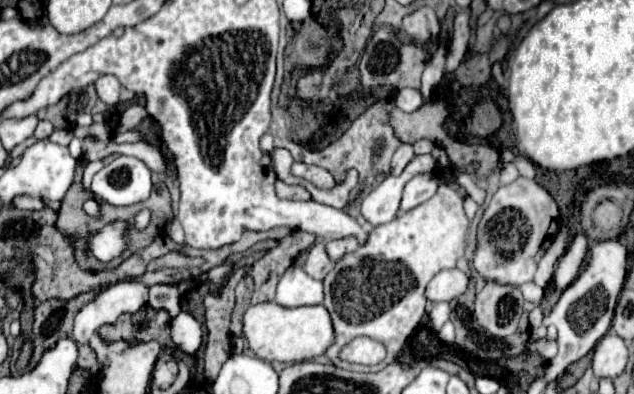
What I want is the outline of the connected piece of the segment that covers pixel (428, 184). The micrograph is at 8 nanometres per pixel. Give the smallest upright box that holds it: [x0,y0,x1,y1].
[401,173,439,211]

